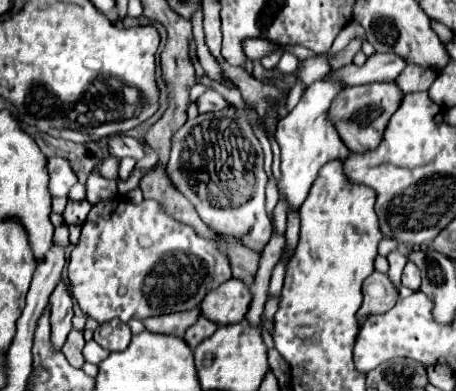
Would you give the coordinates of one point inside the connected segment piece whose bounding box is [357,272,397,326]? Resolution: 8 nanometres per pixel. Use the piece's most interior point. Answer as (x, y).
(379, 295)

